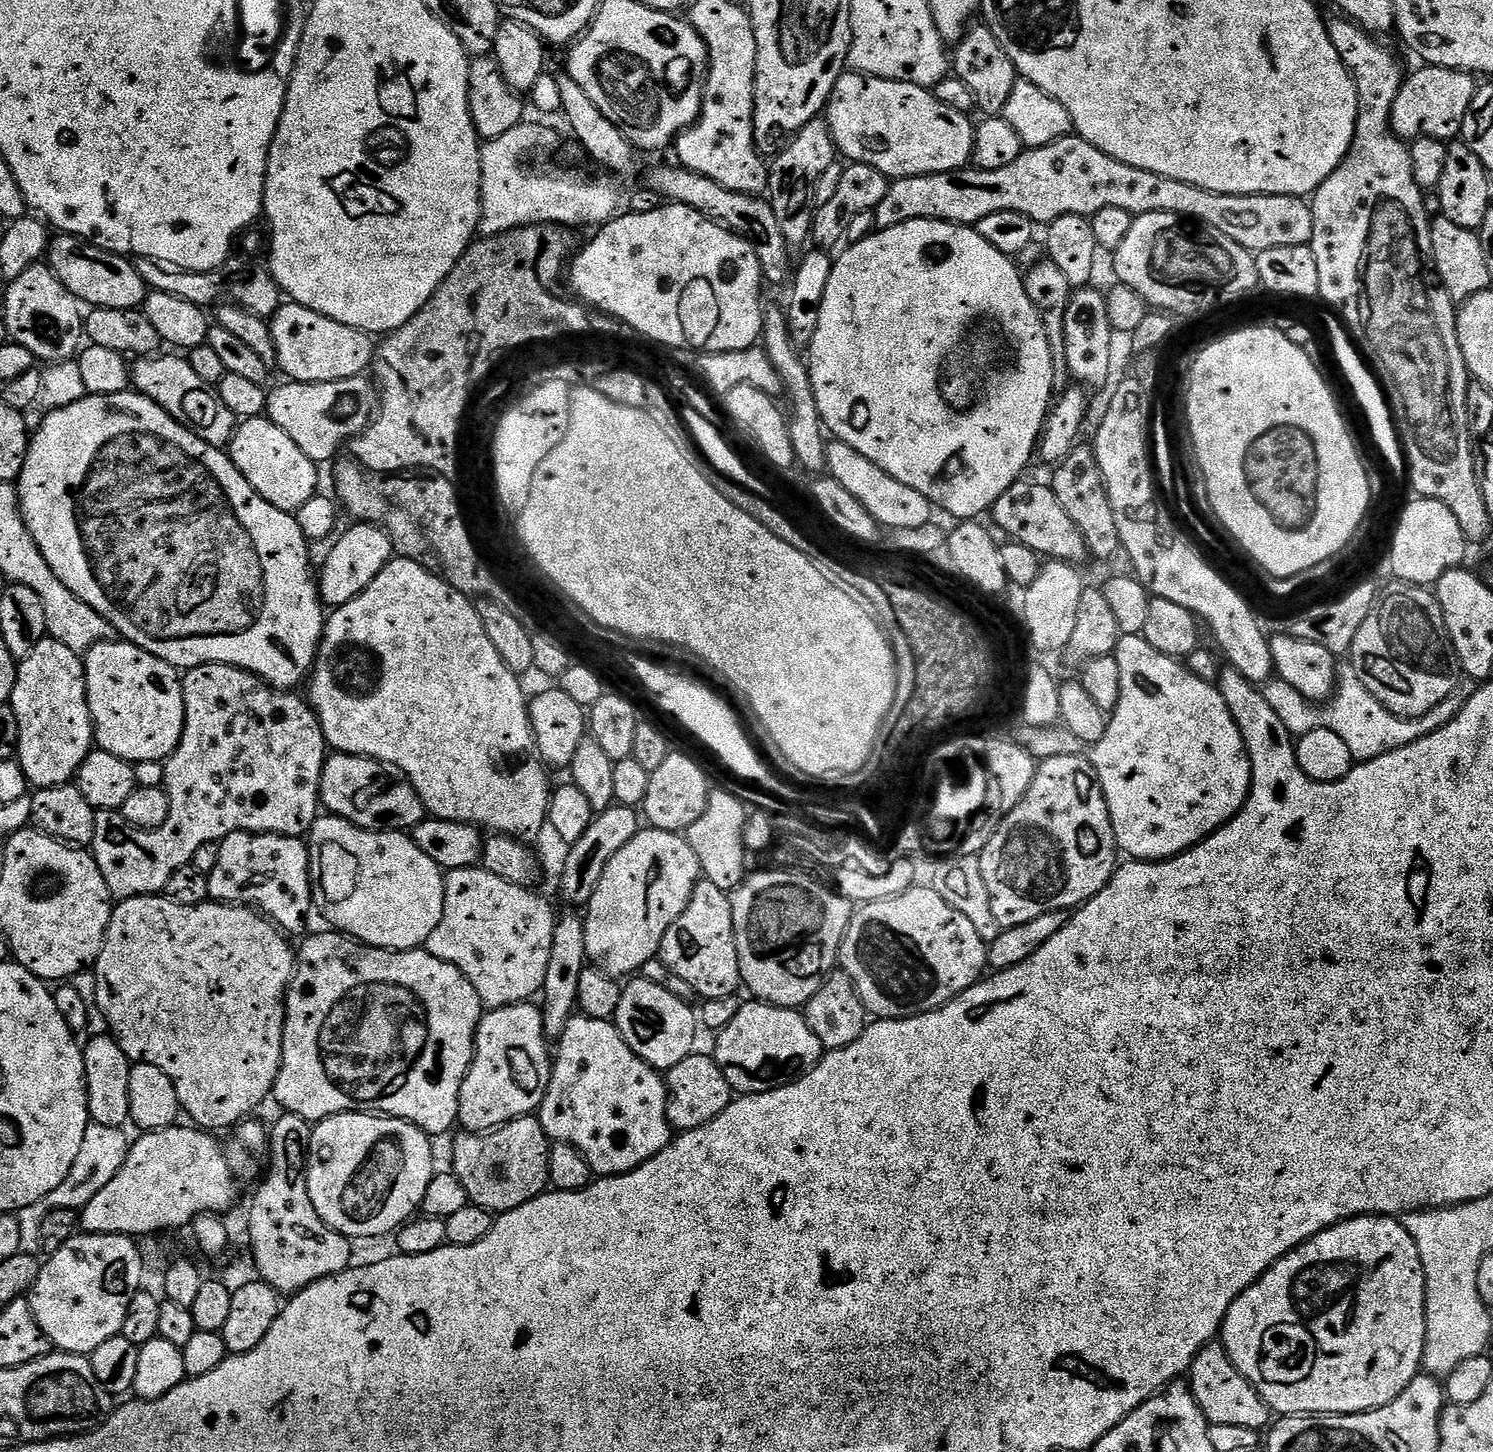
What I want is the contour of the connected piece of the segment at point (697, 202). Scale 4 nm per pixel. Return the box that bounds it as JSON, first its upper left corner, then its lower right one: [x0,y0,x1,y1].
[650,166,793,285]

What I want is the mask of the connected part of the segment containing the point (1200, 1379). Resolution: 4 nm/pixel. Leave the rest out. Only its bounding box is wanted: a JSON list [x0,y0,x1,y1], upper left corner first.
[1186,1343,1274,1433]

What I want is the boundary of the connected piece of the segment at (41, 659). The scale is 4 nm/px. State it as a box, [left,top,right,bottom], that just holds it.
[10,638,94,789]

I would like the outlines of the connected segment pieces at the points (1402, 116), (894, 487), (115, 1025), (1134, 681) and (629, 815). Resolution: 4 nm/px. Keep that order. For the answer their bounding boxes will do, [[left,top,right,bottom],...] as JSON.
[[1394,66,1476,142],[826,439,934,529],[94,894,296,1130],[1090,635,1252,862],[559,805,640,908]]

